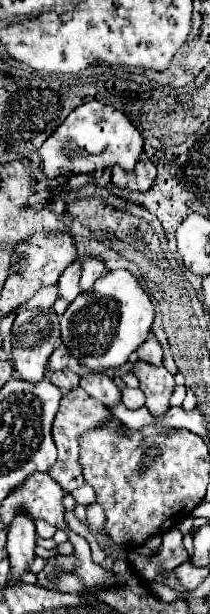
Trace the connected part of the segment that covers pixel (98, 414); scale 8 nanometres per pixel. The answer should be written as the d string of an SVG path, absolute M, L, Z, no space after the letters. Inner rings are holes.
M79 386L69 390L67 394L63 394L61 398L61 404L59 404L59 410L57 410L57 416L55 416L55 422L53 422L53 440L57 444L57 450L59 450L59 458L57 462L49 468L49 476L65 490L75 490L79 488L81 484L85 484L83 480L83 474L81 474L81 466L79 466L79 438L101 426L105 420L113 418L117 424L121 424L101 402L97 402L95 398L91 398L89 394L85 394L85 390L81 390Z

